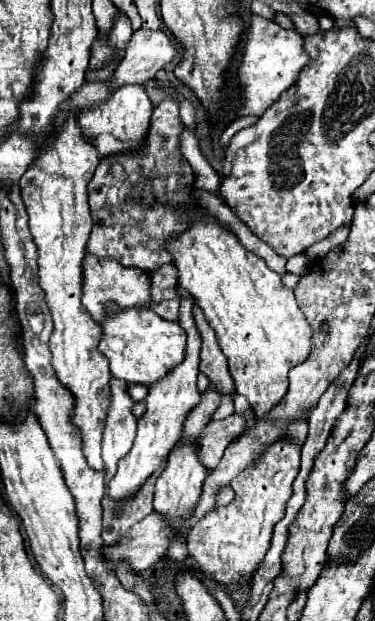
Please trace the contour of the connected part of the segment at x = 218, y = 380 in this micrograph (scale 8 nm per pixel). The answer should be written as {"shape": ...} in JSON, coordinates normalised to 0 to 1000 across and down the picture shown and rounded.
{"shape":[[[523,490],[512,499],[517,499],[512,506],[523,515],[523,528],[528,528],[533,544],[539,544],[533,596],[555,605],[560,618],[571,618],[592,634],[624,634],[624,615],[619,615],[619,605],[608,599],[608,583],[581,557],[576,538],[565,535],[560,522],[549,522],[555,515],[549,515],[549,509],[539,509],[539,502],[528,499]]]}

